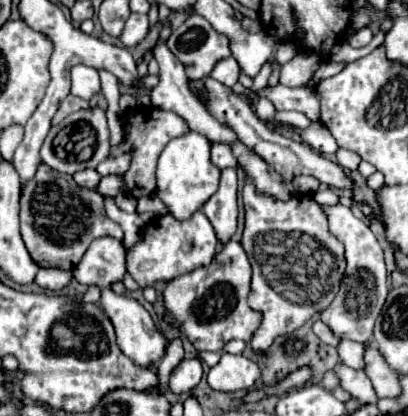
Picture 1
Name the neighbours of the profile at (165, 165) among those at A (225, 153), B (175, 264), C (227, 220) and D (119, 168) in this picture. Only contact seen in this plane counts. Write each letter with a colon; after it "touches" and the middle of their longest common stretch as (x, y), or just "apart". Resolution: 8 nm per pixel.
A: touches (213, 161)
B: touches (183, 219)
C: touches (216, 190)
D: apart

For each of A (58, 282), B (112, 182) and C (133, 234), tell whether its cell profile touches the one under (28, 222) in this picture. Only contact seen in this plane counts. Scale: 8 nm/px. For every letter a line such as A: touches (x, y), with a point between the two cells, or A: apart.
A: touches (56, 268)
B: touches (99, 193)
C: touches (113, 220)

